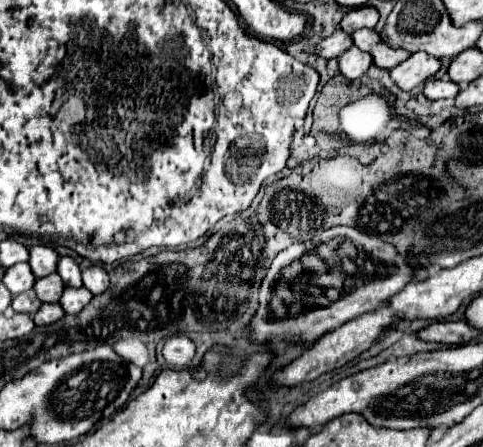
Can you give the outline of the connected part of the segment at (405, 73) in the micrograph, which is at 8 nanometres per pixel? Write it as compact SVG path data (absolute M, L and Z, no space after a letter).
M413 53L409 55L407 61L403 61L401 65L393 67L389 71L391 79L395 81L395 85L401 89L401 91L411 91L415 89L417 85L425 83L425 79L433 77L437 71L439 71L439 61L427 53Z

